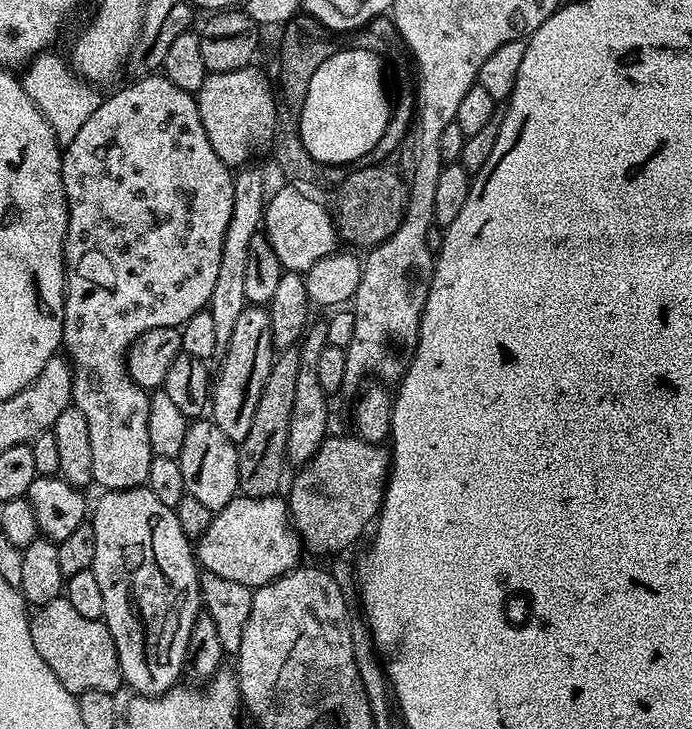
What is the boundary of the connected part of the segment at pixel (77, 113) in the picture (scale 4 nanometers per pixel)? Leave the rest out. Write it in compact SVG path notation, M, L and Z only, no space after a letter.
M50 50L37 52L25 67L26 72L20 81L27 96L46 118L47 124L51 126L57 143L65 148L82 130L83 123L98 108L102 96L101 93L97 93L99 91L95 87L73 72L65 59L63 61L54 53Z

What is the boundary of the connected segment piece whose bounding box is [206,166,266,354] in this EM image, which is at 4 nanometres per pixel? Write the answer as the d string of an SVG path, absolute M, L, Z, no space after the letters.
M244 166L235 173L234 176L234 210L230 210L230 226L226 226L226 234L224 235L224 241L222 242L222 263L218 266L218 279L214 281L214 294L210 294L210 302L208 303L207 311L212 318L214 318L214 331L215 331L215 343L217 353L222 354L228 348L230 342L230 334L234 334L234 326L238 322L239 316L242 315L242 310L249 307L248 299L246 298L246 262L250 258L250 242L261 231L264 222L264 205L266 203L266 192L264 196L264 176L256 168L248 168Z

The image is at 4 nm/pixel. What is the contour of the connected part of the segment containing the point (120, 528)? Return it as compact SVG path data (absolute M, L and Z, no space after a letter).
M147 486L139 488L127 488L117 492L105 491L101 498L90 512L90 523L94 530L94 562L92 573L98 578L98 587L102 590L102 602L104 603L104 625L110 630L114 638L114 646L118 650L118 662L120 663L120 674L125 685L128 684L137 696L160 696L163 692L177 687L180 671L185 671L186 661L190 656L190 645L192 642L192 631L196 625L196 617L201 615L202 601L200 599L200 573L198 561L194 555L193 545L186 534L182 534L182 526L178 526L178 518L173 509L162 506L158 498Z

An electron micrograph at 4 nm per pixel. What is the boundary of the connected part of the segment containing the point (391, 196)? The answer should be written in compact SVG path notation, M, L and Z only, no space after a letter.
M365 165L353 169L340 184L336 202L332 208L333 221L339 237L356 246L377 247L401 224L408 203L408 187L405 179L386 168L388 166Z

